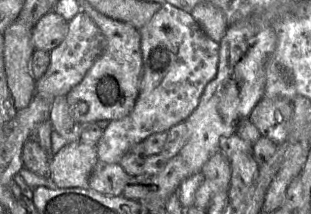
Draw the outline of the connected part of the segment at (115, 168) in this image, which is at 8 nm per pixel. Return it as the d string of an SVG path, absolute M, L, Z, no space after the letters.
M98 161L89 178L87 188L108 196L122 196L129 180L128 174L119 163Z

